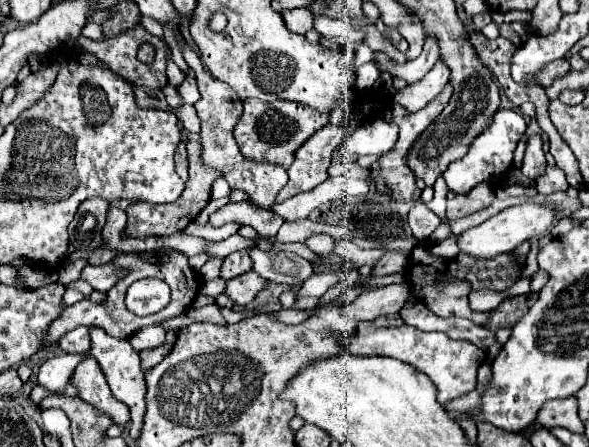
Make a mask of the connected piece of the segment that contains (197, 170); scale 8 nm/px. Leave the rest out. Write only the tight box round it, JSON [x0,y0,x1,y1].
[127,136,221,238]

